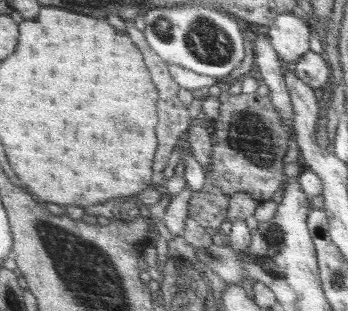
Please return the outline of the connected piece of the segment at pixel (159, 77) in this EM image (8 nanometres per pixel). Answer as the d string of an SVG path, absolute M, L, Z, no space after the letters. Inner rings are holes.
M128 19L124 22L127 27L127 33L129 33L129 37L131 37L131 41L141 49L143 59L145 59L145 65L147 65L149 71L151 71L153 83L155 83L157 89L159 89L159 103L157 103L157 115L159 115L159 123L157 123L157 139L159 139L159 147L157 147L157 153L155 153L153 171L155 171L155 173L161 173L163 169L167 167L167 163L169 163L169 159L171 159L171 153L176 153L176 145L179 137L190 125L191 119L189 118L187 111L189 106L183 105L183 102L179 100L177 91L179 91L180 85L171 79L171 74L167 71L168 65L161 60L159 55L155 55L155 53L151 51L151 47L149 47L146 37L143 37L144 33L135 28L134 20Z

